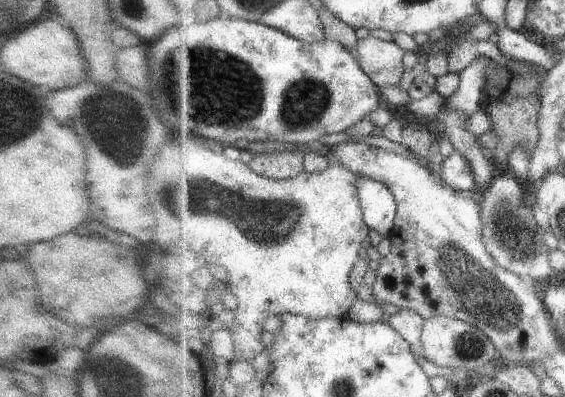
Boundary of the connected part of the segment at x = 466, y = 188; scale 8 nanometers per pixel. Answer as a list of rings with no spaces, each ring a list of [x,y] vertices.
[[[457,150],[444,158],[437,168],[437,176],[447,186],[463,192],[476,194],[479,188],[472,162]]]

